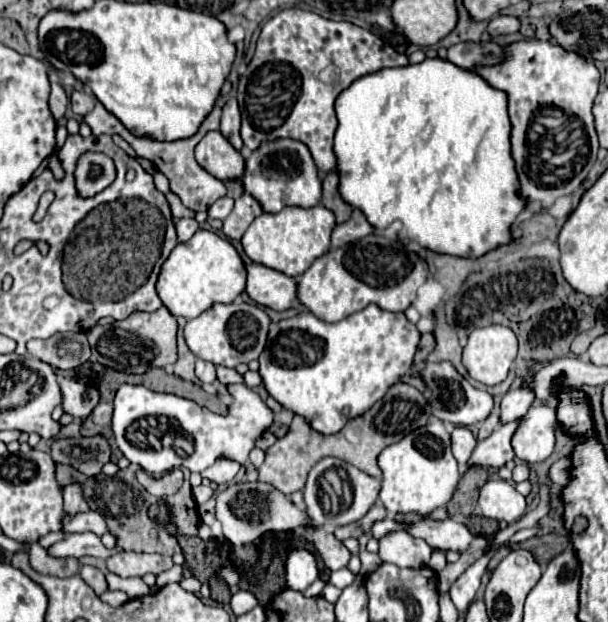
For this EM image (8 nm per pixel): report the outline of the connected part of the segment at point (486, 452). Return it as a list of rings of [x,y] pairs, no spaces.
[[[521,419],[503,423],[487,439],[479,441],[471,459],[469,459],[469,465],[503,467],[507,461],[511,461],[515,457],[513,447],[511,447],[511,439],[513,439],[519,423],[521,423]]]

